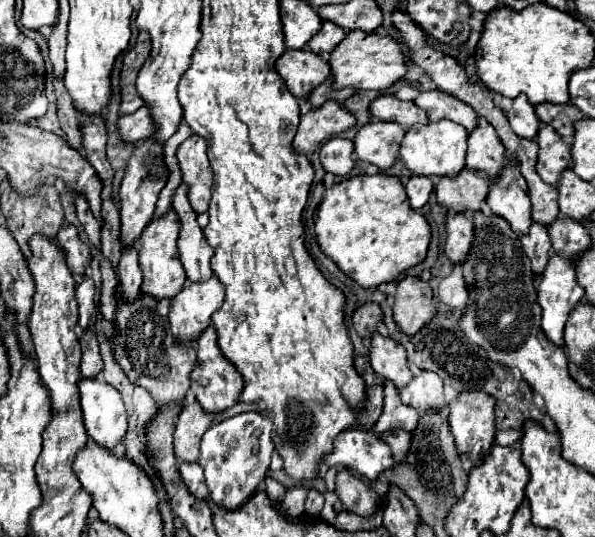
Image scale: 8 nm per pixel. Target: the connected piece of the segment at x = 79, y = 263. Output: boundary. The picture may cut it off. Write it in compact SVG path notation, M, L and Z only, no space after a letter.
M68 225L64 229L58 231L58 243L62 243L64 251L66 251L66 263L70 267L70 271L74 275L84 275L86 267L92 259L90 255L90 247L78 237L78 231L74 225Z

